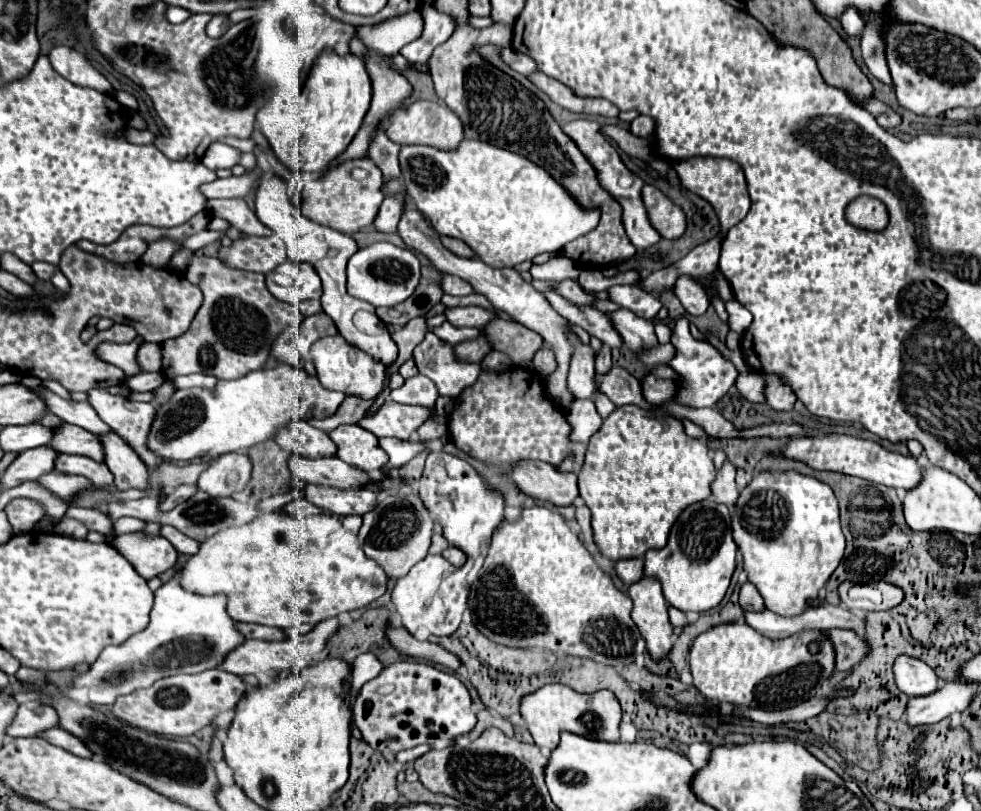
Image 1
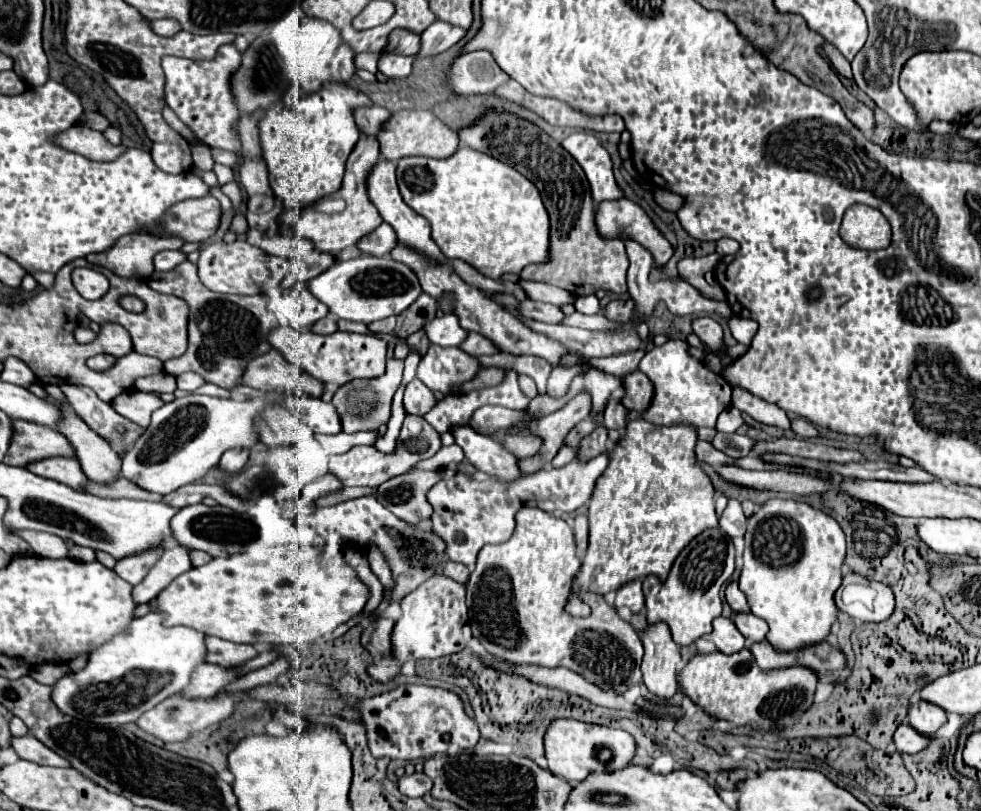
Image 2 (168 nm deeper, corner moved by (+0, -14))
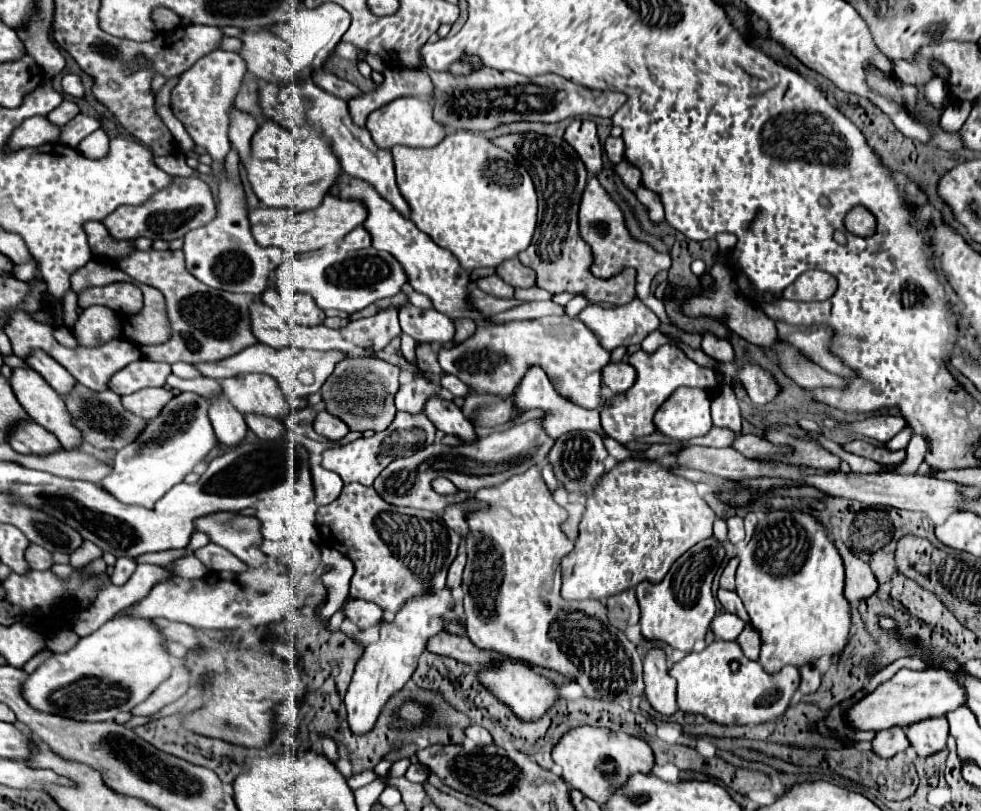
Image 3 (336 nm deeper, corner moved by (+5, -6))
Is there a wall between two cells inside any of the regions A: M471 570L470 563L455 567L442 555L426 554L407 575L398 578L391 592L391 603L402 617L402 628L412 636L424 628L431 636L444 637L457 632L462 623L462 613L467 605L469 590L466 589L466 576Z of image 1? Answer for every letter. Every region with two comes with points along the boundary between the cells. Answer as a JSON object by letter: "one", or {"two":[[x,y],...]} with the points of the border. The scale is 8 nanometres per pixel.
{"A":"one"}

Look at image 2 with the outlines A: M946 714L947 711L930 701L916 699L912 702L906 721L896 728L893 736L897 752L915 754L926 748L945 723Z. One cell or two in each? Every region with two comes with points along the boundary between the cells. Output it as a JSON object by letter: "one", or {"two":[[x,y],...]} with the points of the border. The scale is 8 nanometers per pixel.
{"A":{"two":[[905,721],[921,734],[925,734],[930,738]]}}

